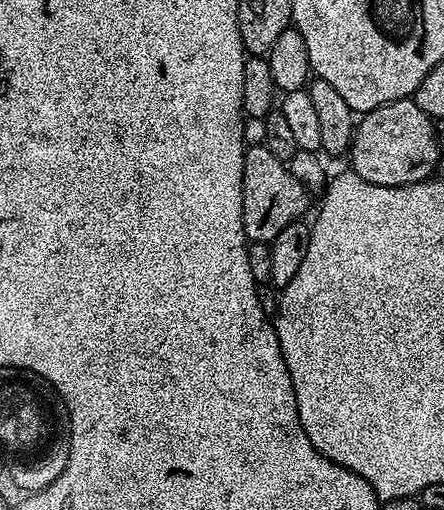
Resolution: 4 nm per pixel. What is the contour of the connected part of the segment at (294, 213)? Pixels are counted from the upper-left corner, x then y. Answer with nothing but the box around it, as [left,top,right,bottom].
[243,145,311,244]

